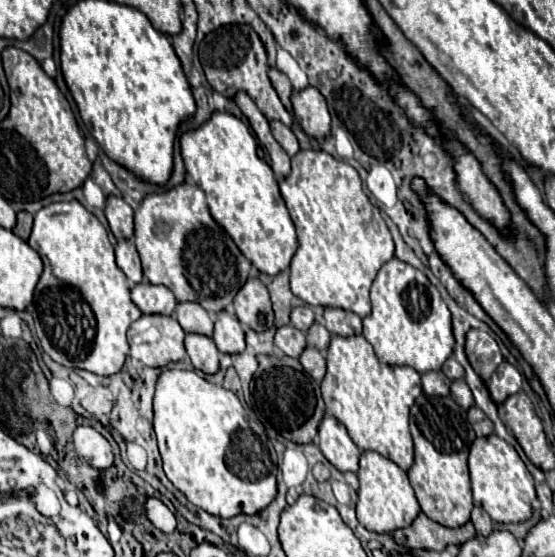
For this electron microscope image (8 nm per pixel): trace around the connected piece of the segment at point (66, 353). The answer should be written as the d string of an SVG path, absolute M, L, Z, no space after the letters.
M78 200L56 202L42 208L34 216L34 228L28 244L40 254L44 262L44 272L34 292L34 302L28 308L34 316L36 336L42 344L42 350L54 362L68 368L82 368L98 376L112 376L120 372L128 354L126 330L134 320L142 316L142 312L130 298L128 278L116 266L114 248L108 240L106 228Z

